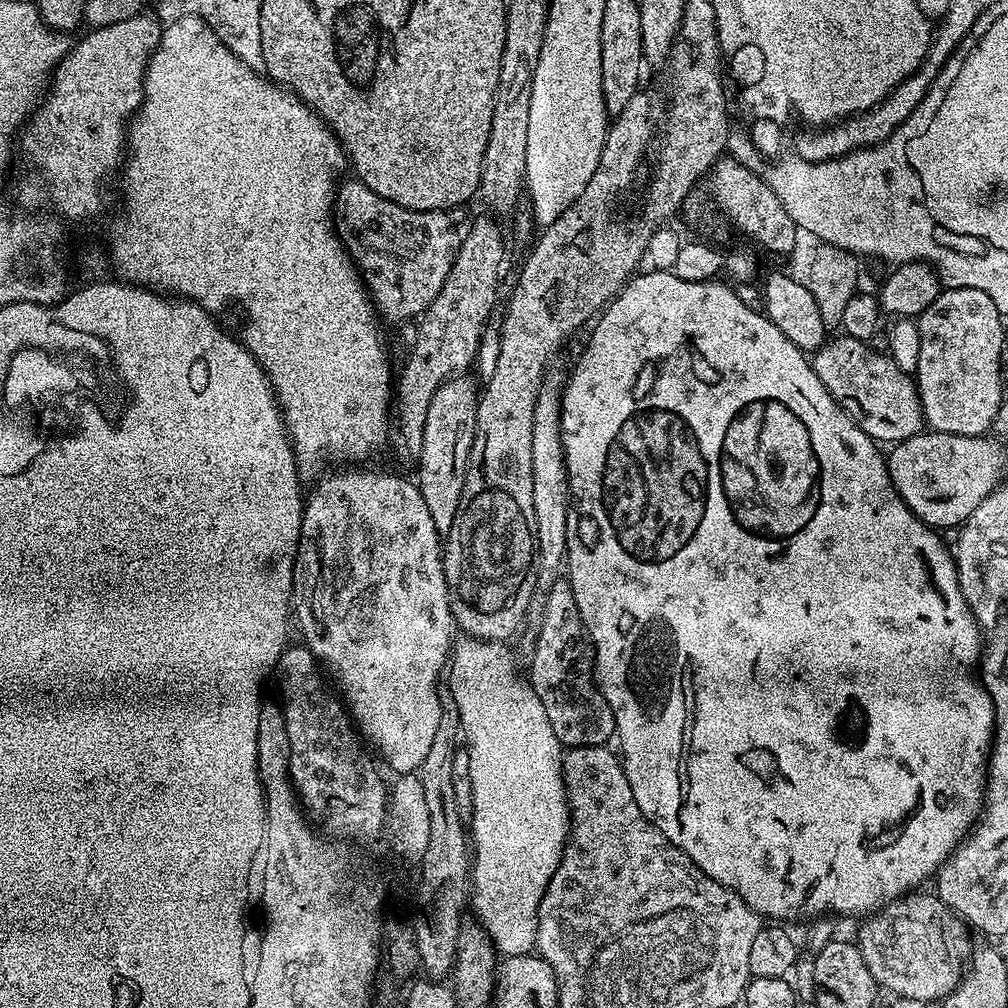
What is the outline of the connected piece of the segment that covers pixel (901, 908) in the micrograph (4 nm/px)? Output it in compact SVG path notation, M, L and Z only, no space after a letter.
M912 890L896 900L885 904L879 912L869 915L860 928L859 947L864 954L866 970L881 989L893 992L896 996L905 996L908 1000L936 1000L943 1002L962 979L960 951L968 944L968 932L965 921L945 908L939 896L928 892Z

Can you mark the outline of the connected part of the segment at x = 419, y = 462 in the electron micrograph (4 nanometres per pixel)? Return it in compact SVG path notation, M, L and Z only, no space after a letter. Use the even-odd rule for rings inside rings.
M458 374L435 391L430 406L427 407L422 449L416 459L416 485L425 499L434 528L438 530L442 540L449 536L454 515L457 514L462 486L465 484L466 462L469 461L470 446L473 445L474 430L477 426L479 393L477 381L473 377Z

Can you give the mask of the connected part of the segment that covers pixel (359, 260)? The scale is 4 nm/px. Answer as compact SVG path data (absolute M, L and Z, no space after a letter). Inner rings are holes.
M355 178L345 179L336 193L338 207L334 212L336 235L356 265L381 321L396 324L399 320L419 318L438 298L442 282L454 266L459 250L447 238L456 231L448 212L406 210L370 190ZM440 236L442 242L440 242Z

